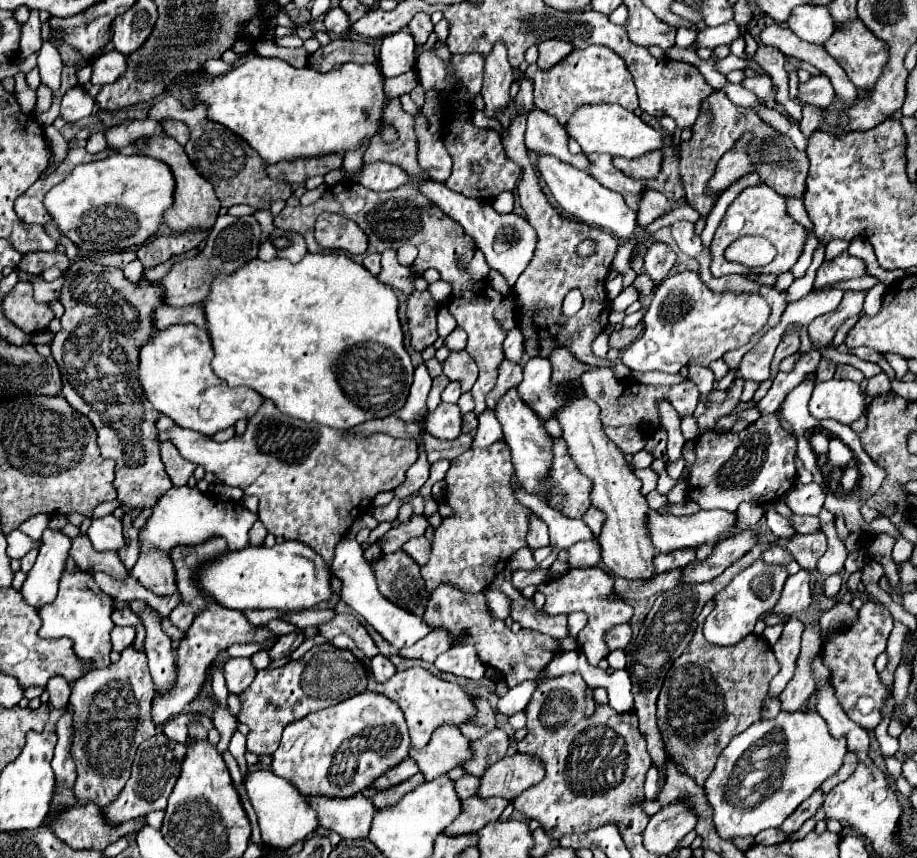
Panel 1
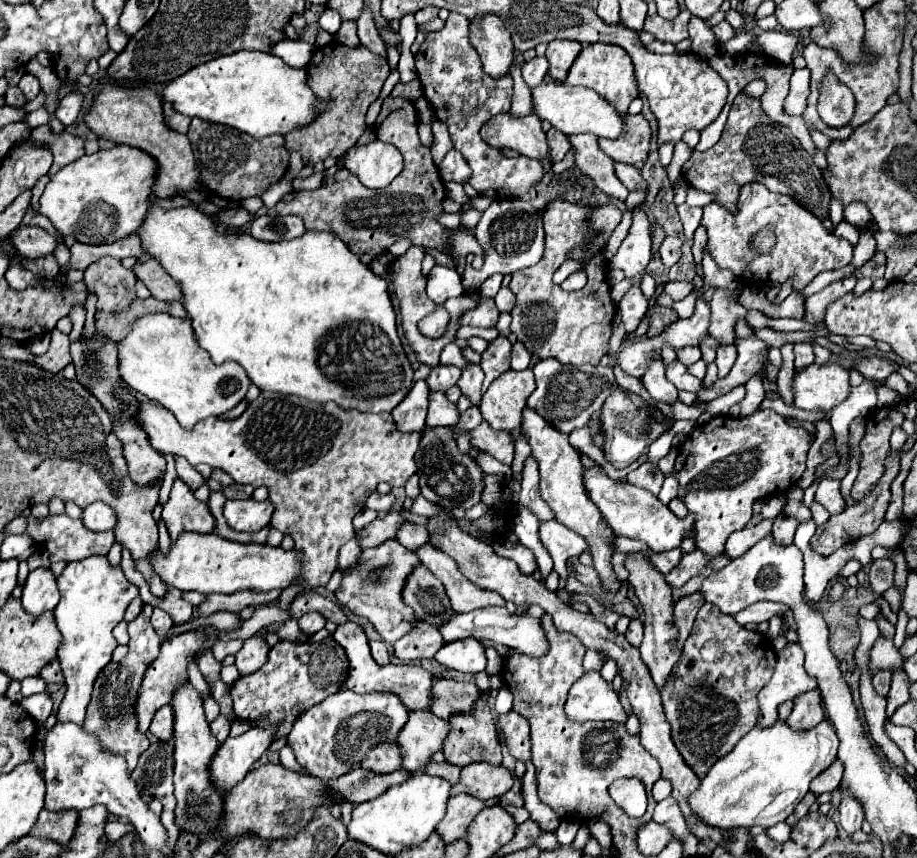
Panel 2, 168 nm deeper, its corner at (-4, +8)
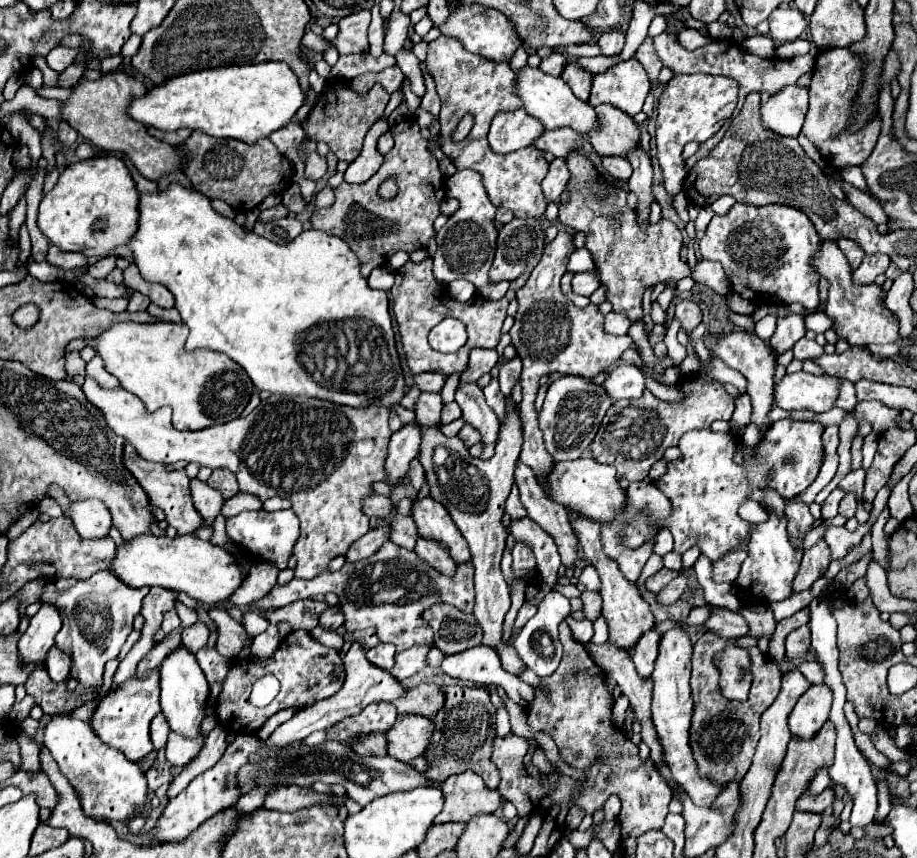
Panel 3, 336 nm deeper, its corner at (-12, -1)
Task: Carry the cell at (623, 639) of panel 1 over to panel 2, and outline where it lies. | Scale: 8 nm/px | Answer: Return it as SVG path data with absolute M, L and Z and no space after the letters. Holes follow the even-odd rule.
M638 618L630 620L630 626L628 626L628 630L626 630L628 642L634 644L634 646L640 646L640 642L642 642L642 630L644 630L644 626L642 626L642 622L640 622Z

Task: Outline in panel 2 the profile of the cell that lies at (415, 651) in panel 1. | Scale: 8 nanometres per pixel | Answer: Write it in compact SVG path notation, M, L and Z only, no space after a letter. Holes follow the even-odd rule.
M420 624L416 630L410 630L406 636L396 640L394 656L400 660L420 660L434 658L434 654L444 646L444 640L436 626Z

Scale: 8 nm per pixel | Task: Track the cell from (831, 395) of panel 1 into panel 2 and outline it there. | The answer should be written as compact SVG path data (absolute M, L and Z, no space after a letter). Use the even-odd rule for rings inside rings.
M810 364L800 374L794 376L792 390L794 390L794 404L796 404L796 408L812 410L812 412L818 412L818 410L820 412L832 412L834 406L842 404L850 396L848 370L844 370L838 364L824 364L820 368L816 368L814 364Z

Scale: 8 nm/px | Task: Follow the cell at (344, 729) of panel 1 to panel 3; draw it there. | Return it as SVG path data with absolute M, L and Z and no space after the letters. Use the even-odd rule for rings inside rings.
M372 703L368 705L360 715L348 717L334 725L328 733L328 739L336 739L340 743L348 745L348 739L352 735L362 735L362 733L372 733L372 731L382 731L386 733L394 723L396 723L398 711L392 703Z

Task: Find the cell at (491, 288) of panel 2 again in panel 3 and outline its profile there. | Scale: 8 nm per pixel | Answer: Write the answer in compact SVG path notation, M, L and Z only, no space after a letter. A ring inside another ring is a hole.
M470 169L456 171L448 179L446 187L448 187L448 195L460 201L460 207L454 215L448 217L448 223L436 233L438 251L434 255L434 277L440 283L452 283L456 279L472 281L482 297L490 301L498 301L506 295L510 283L502 281L502 283L492 285L492 281L488 281L488 269L494 261L496 237L498 237L498 231L494 227L496 207L486 197L482 177L476 171L470 171Z

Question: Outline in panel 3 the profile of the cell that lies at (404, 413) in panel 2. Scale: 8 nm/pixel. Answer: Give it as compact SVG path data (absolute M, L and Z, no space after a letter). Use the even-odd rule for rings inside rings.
M404 425L404 429L396 431L388 445L388 457L386 457L386 483L390 487L398 487L400 481L408 473L410 461L420 451L420 427L418 425Z

